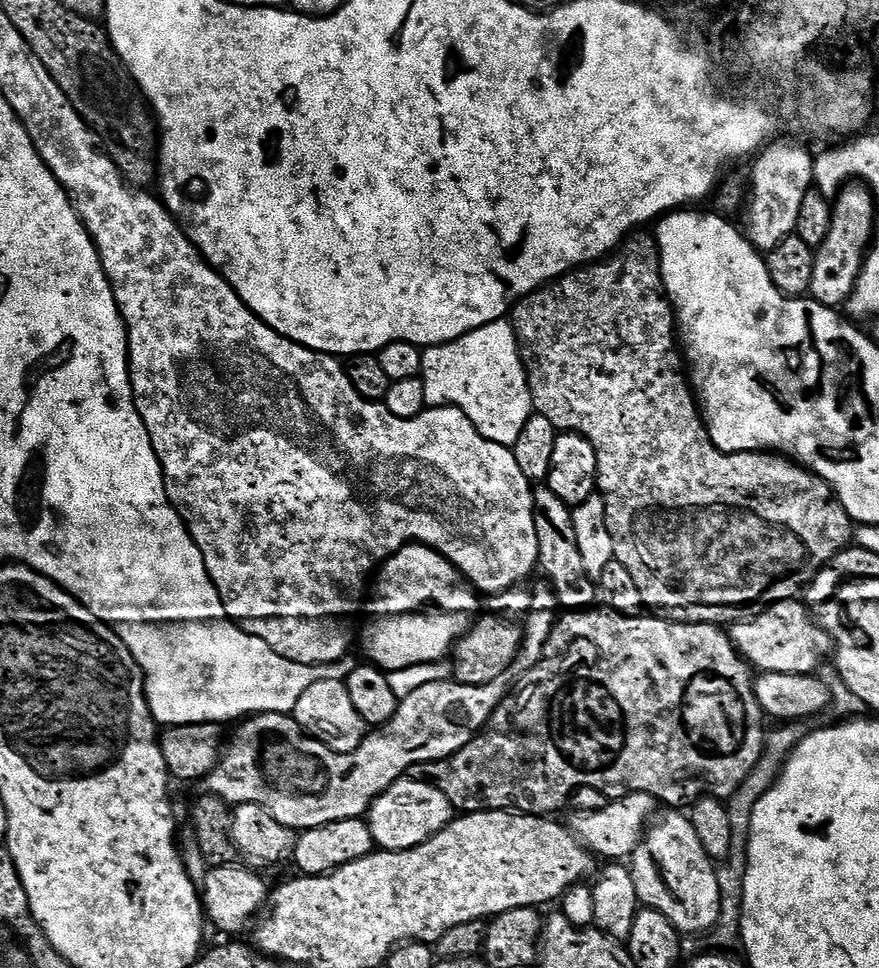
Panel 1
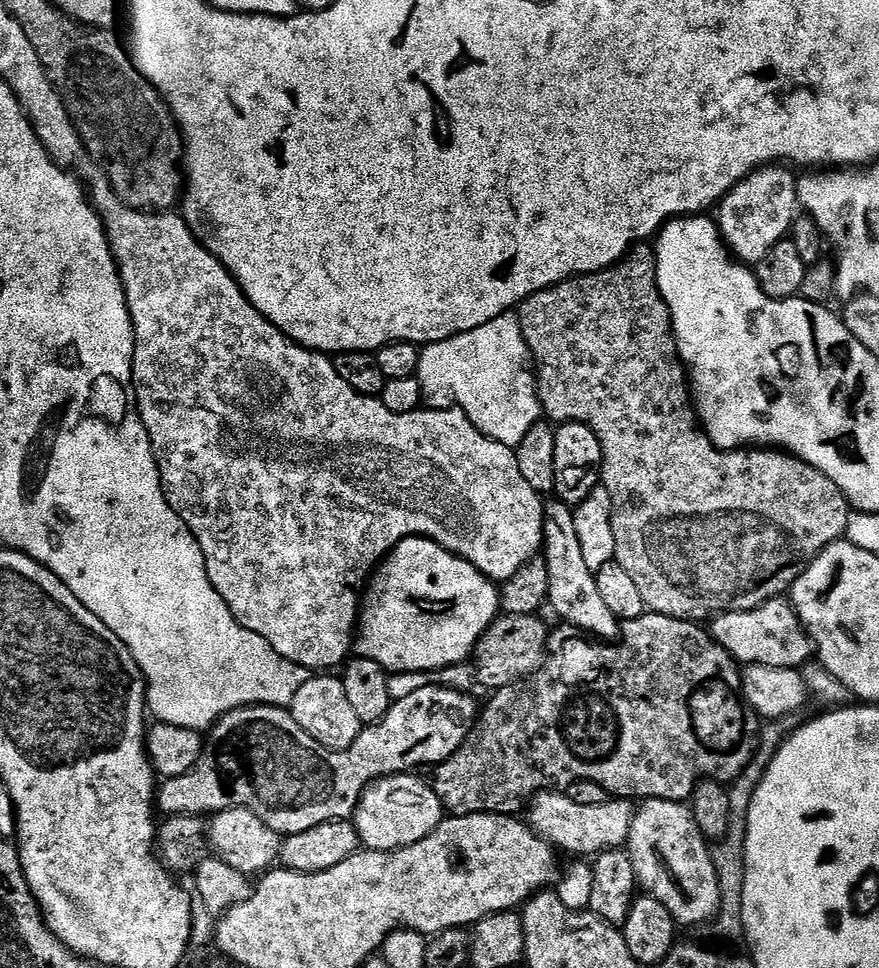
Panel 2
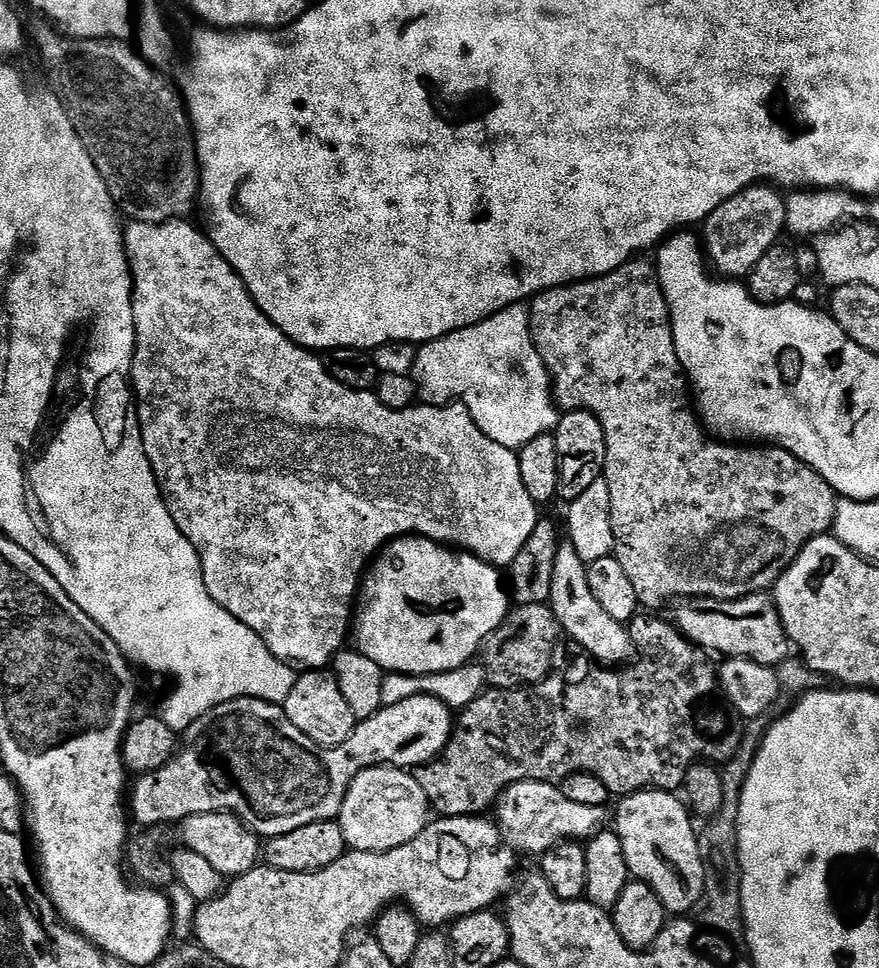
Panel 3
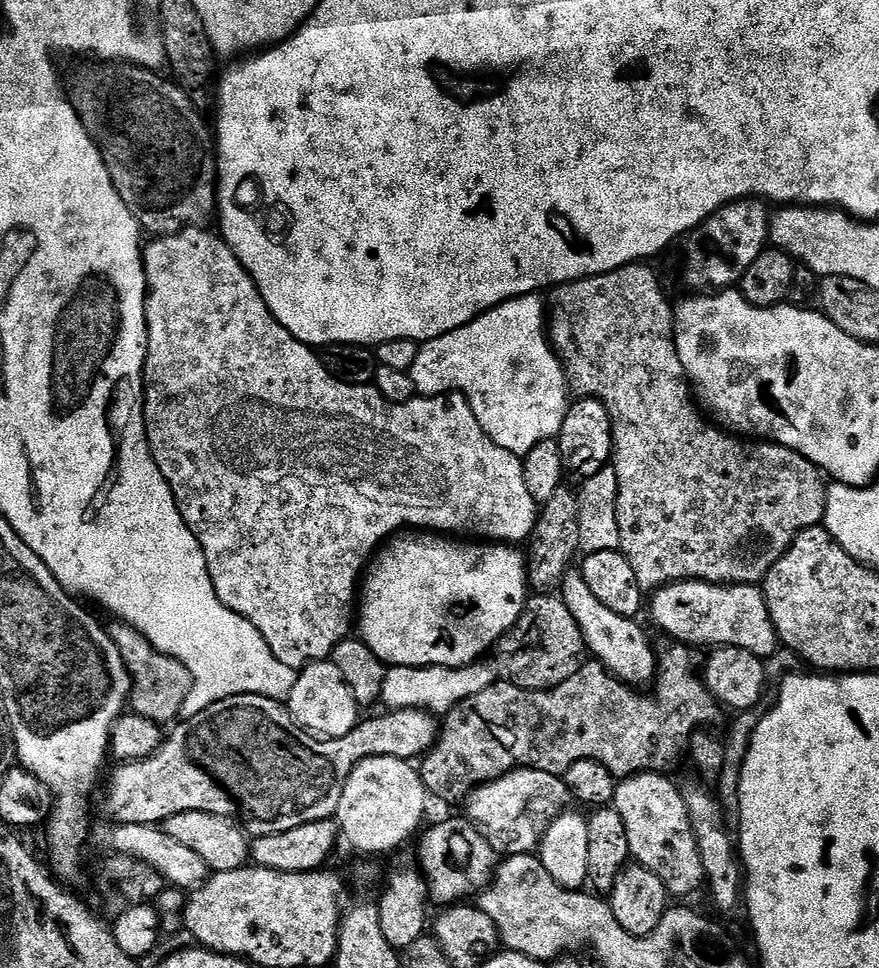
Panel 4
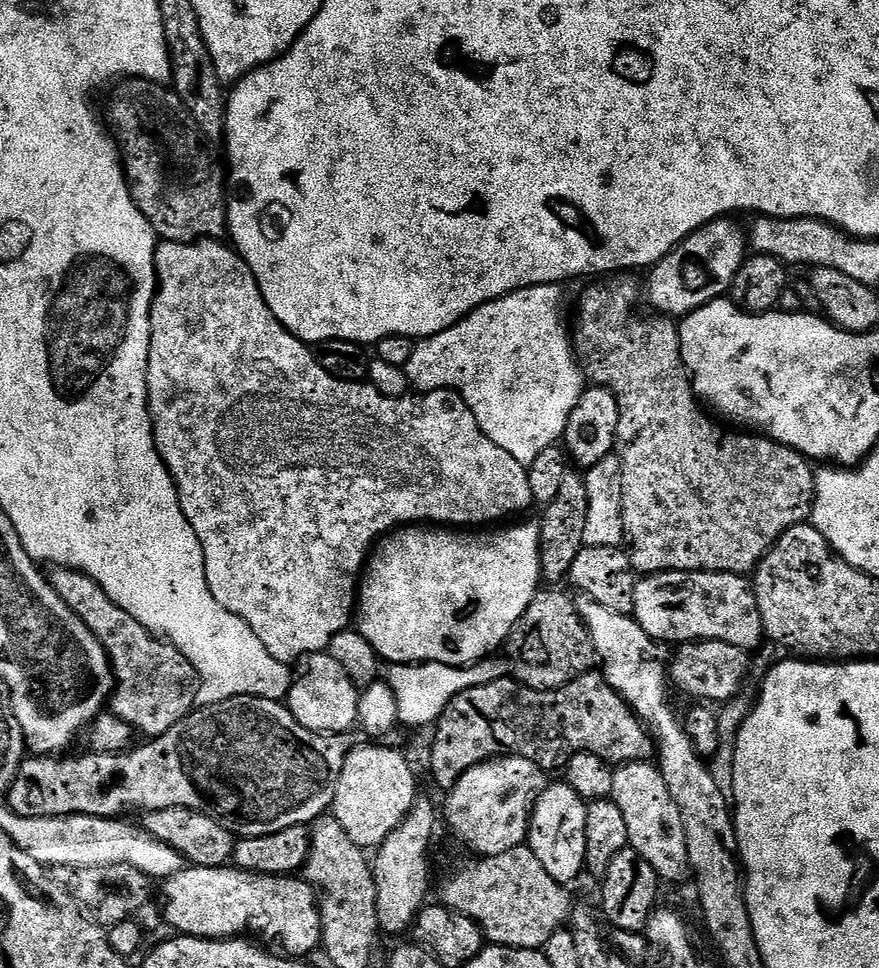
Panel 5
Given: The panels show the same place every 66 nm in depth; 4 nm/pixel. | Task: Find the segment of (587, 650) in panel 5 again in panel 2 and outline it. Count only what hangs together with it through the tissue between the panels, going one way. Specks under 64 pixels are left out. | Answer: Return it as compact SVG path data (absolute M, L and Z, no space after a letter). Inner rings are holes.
M501 614L482 634L474 653L474 680L477 685L495 690L526 680L544 667L549 655L548 628L540 621L539 615L527 616Z

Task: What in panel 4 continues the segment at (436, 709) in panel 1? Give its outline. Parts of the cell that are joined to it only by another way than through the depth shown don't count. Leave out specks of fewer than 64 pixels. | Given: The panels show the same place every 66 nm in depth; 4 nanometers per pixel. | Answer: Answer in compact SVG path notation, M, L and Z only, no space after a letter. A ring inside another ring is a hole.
M254 694L222 698L222 702L214 702L214 706L202 710L202 714L181 719L171 729L173 732L163 737L160 749L150 758L117 763L108 780L104 812L113 825L160 826L174 818L174 814L187 812L230 816L253 837L282 834L282 830L294 830L294 826L306 822L331 820L338 810L338 802L342 802L346 778L350 778L358 762L387 756L412 762L427 754L435 744L438 720L433 713L411 708L392 710L384 715L388 716L361 719L350 734L337 740L325 740L296 725L281 701Z

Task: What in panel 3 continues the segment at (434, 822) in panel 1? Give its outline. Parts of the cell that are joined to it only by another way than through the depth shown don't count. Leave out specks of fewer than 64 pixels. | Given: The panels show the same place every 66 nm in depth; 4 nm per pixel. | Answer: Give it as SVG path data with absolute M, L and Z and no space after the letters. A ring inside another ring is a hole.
M403 768L362 770L350 786L338 823L348 848L354 852L385 852L406 846L430 823L430 805L415 775Z

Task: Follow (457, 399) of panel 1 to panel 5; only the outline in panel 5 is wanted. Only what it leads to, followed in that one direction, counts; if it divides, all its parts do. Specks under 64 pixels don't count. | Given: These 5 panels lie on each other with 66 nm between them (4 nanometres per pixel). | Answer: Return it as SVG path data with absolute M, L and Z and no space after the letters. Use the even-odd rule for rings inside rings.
M539 284L538 286L530 286L517 292L511 292L509 296L503 296L497 300L491 300L488 304L483 304L481 308L474 310L454 326L421 339L414 350L414 358L410 358L410 362L404 367L409 385L420 394L437 392L443 388L448 389L449 392L456 392L464 399L466 406L470 406L474 418L478 418L478 426L482 426L486 438L490 438L490 442L494 442L494 446L502 446L502 450L506 450L506 454L518 458L518 462L522 462L526 466L532 464L534 458L538 458L538 454L542 454L542 450L553 447L563 437L566 422L570 418L574 406L578 406L578 398L586 387L586 377L572 347L570 324L569 321L564 321L564 290L558 284Z

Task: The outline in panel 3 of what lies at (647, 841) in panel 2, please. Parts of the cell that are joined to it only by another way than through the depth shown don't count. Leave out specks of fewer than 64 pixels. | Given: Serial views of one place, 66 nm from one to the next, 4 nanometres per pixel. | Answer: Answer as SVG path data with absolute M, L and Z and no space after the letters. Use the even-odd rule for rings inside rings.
M657 788L632 792L623 797L619 804L620 809L614 812L615 820L617 816L616 824L614 820L614 830L622 842L622 850L626 853L626 866L629 873L635 879L641 880L643 884L652 887L669 914L692 914L704 896L709 869L706 867L705 853L700 847L698 828L692 825L694 816L689 805L676 792L663 792Z

